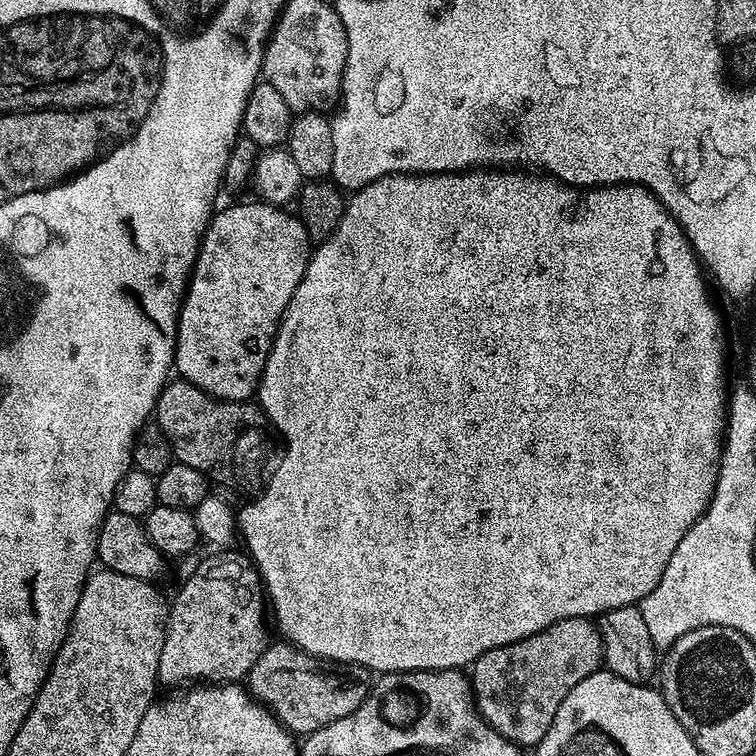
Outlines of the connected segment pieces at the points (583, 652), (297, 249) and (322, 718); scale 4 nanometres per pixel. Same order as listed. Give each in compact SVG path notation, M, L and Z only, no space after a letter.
M587 616L562 618L546 626L546 630L530 634L530 638L510 642L510 646L486 650L486 654L471 664L470 683L476 698L476 708L484 721L508 740L521 746L535 746L550 726L562 698L566 698L566 694L570 694L570 690L574 690L582 678L590 678L590 674L601 671L603 663L604 647L599 627Z
M259 203L232 206L221 212L219 209L208 221L196 265L192 267L188 291L180 305L175 371L179 379L190 381L199 392L215 401L252 400L257 395L266 358L272 349L272 337L308 265L310 241L299 215L292 213L291 216L284 212L288 210L274 204Z
M269 643L258 662L254 662L246 677L246 687L289 732L316 732L322 726L330 726L330 722L338 722L338 718L346 718L346 714L354 714L354 710L362 706L370 687L367 668L361 664L323 660L303 652L294 644L279 643Z

